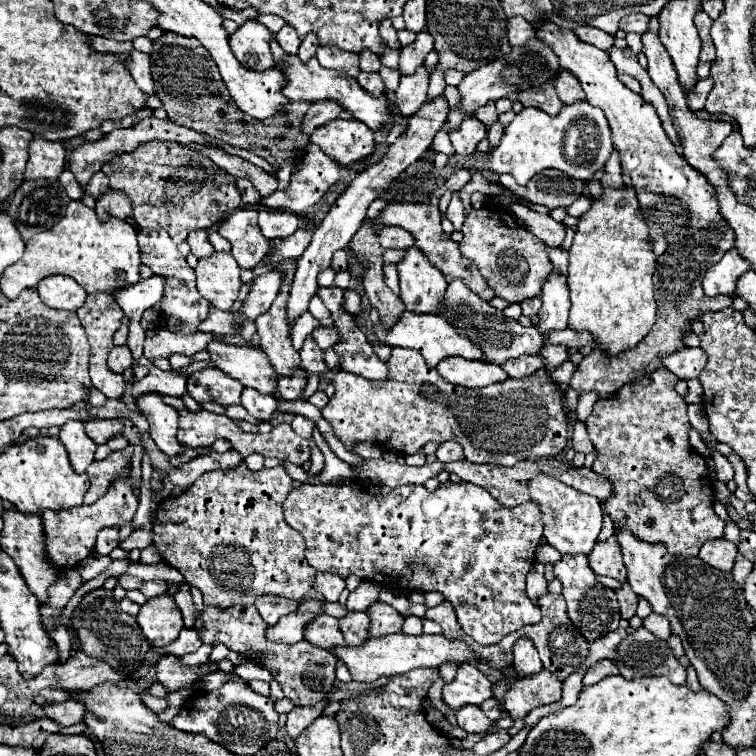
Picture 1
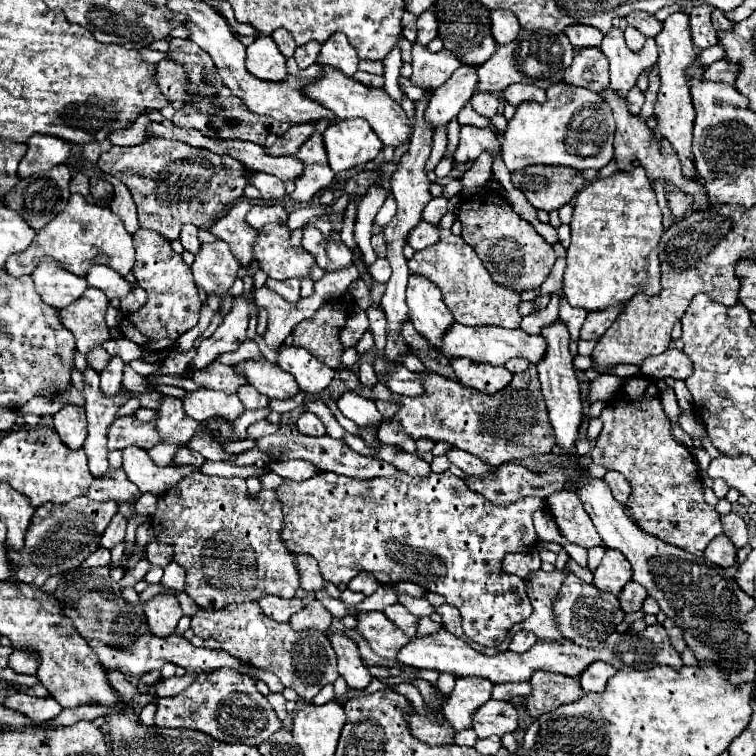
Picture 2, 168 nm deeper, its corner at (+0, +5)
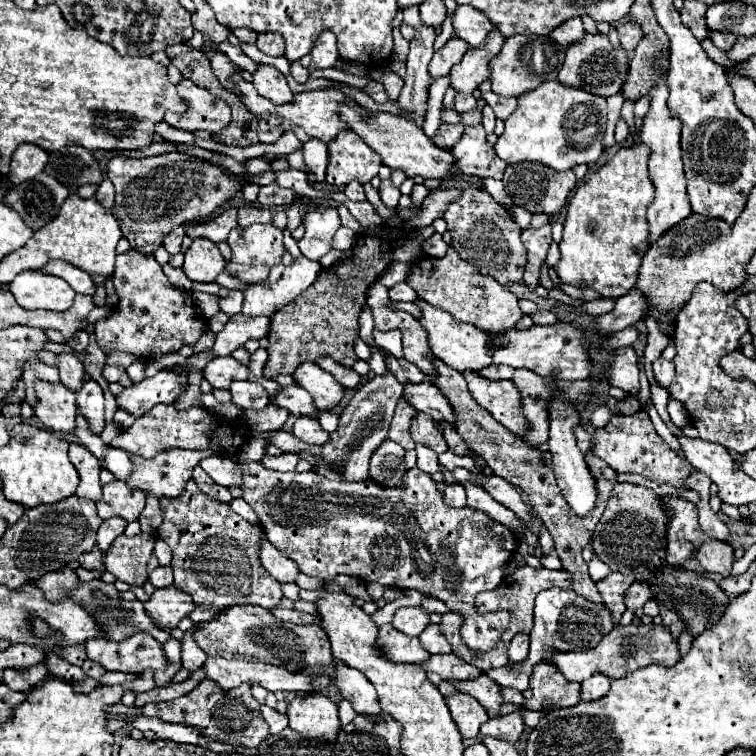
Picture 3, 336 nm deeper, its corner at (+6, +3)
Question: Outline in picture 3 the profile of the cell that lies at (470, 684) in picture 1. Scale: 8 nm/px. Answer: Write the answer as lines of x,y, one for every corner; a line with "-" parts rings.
454,693
452,697
446,697
446,703
462,737
478,737
480,725
488,721
486,709
466,693

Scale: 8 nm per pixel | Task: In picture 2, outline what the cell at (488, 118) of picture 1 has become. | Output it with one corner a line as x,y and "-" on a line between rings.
476,93
470,99
470,105
474,107
476,113
492,119
496,115
496,109
498,109
498,97
492,95
492,93

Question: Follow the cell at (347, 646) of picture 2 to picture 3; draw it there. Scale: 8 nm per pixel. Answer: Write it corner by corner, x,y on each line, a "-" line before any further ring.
338,663
334,685
340,689
342,697
352,703
356,713
370,717
372,721
380,721
382,709
380,709
380,703
376,697
376,689
372,687
372,683
364,675
360,675
352,667

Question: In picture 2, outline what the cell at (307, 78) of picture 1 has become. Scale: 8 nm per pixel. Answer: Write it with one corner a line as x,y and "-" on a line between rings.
318,63
318,67
322,69
322,75
310,83
306,89
302,89
302,93
310,99
314,99
316,103
324,105
326,109
334,111
334,115
338,119
352,119
352,117
362,117
370,123
370,127
374,129
374,133
378,135
378,139
388,147
398,147
402,143
406,143
412,135
412,127
408,123
408,117
404,113
404,109
384,91
384,89
374,89
374,87
364,87
362,83
358,83
354,77
344,75
342,71
334,71
334,67
322,67
322,63

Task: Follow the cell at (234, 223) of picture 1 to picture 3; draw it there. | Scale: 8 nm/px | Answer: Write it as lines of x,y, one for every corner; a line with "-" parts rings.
228,207
222,215
210,219
210,221
186,225
184,231
186,231
186,235
188,235
190,239
206,237
206,239
210,239
212,243
220,243
220,241
226,241
226,239
228,239
228,233
230,233
234,227
238,227
236,209
234,209
234,207

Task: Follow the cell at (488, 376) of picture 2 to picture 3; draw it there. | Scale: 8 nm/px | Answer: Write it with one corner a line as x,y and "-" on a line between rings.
464,371
464,377
474,401
494,415
500,425
516,435
524,435
530,429
524,413
520,411
522,395
512,381
488,381
474,371

